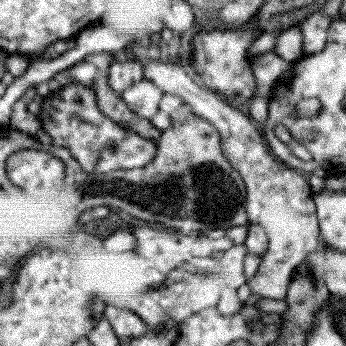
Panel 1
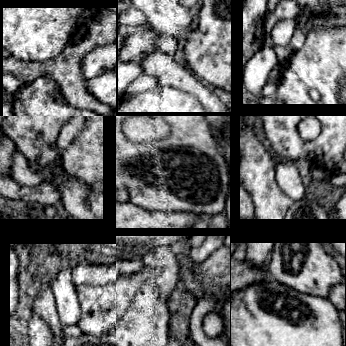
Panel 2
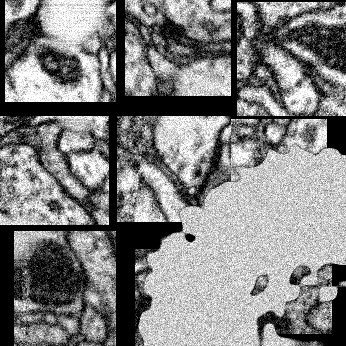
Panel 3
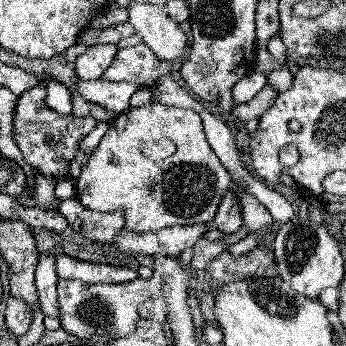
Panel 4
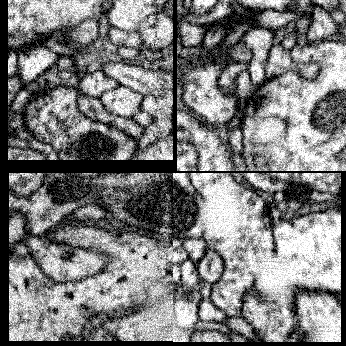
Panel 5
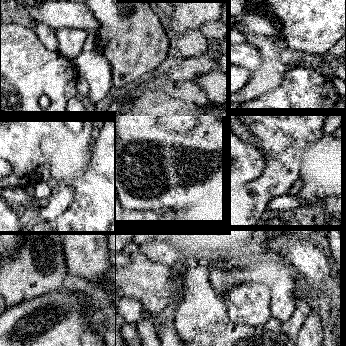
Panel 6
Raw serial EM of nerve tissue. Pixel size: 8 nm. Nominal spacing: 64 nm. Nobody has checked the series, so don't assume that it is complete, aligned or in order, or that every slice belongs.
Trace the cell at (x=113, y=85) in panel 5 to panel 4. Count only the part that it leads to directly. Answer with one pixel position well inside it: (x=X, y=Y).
(x=92, y=65)

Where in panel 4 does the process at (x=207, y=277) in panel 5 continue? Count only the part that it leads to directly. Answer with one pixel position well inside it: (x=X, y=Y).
(x=227, y=220)

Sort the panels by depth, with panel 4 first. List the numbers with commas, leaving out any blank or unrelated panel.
4, 2, 6, 3, 1, 5

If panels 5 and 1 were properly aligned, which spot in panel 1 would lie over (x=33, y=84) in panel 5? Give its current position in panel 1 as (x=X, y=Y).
(x=49, y=85)

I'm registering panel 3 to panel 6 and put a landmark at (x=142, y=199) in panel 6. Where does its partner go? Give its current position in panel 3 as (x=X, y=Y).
(x=59, y=303)

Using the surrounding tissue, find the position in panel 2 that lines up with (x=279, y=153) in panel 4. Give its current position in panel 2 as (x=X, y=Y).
(x=299, y=122)

